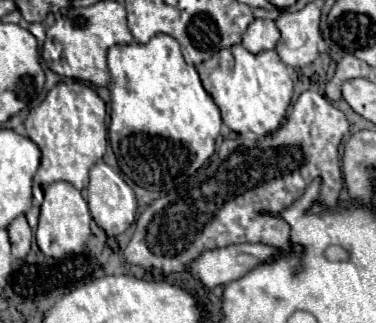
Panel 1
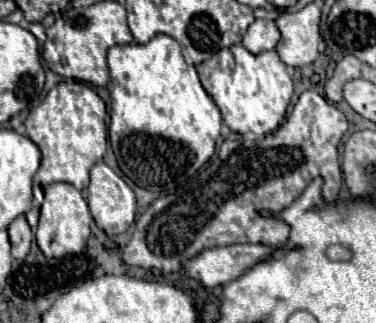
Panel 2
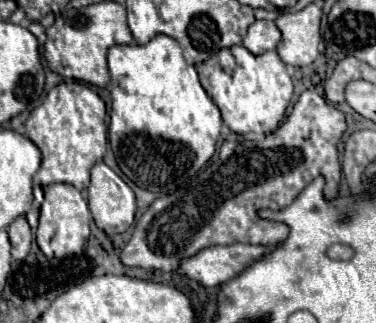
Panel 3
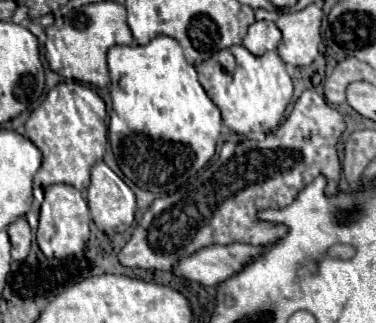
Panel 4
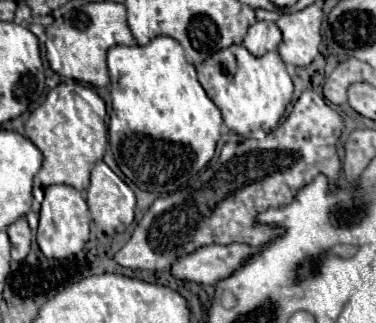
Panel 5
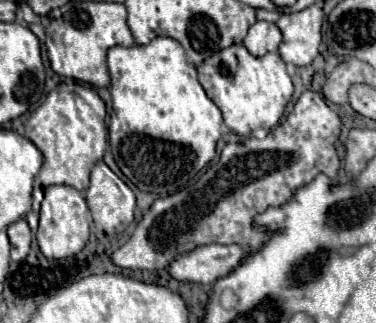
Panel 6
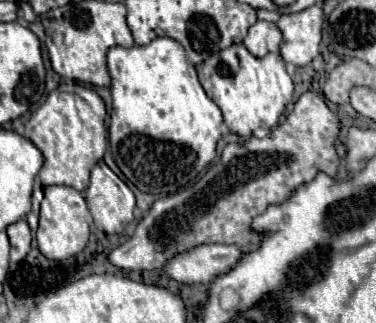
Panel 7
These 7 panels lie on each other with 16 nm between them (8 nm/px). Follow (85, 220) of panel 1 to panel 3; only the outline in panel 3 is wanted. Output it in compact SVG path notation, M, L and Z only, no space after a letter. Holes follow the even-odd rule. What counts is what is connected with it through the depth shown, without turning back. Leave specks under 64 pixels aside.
M50 184L44 188L44 202L40 208L36 242L46 258L66 258L82 252L90 236L90 210L82 194L70 184Z

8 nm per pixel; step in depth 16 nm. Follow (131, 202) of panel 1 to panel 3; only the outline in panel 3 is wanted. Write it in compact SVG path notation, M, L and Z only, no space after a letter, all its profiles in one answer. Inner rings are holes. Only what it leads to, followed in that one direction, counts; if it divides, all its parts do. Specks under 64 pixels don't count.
M104 162L92 168L88 208L100 230L108 236L126 232L136 216L136 198L130 186Z

